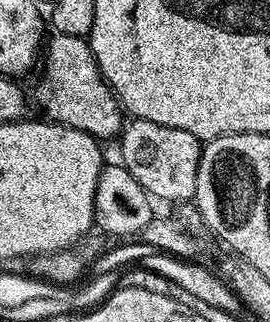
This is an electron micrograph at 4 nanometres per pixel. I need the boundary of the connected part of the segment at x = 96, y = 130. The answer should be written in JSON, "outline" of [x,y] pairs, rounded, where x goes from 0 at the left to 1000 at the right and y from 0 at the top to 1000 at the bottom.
{"outline":[[[200,102],[196,121],[159,143],[159,189],[148,196],[152,245],[122,292],[126,320],[163,342],[178,376],[315,407],[363,435],[419,432],[463,382],[463,348],[404,258],[374,233],[367,199],[326,127],[293,112]]]}

